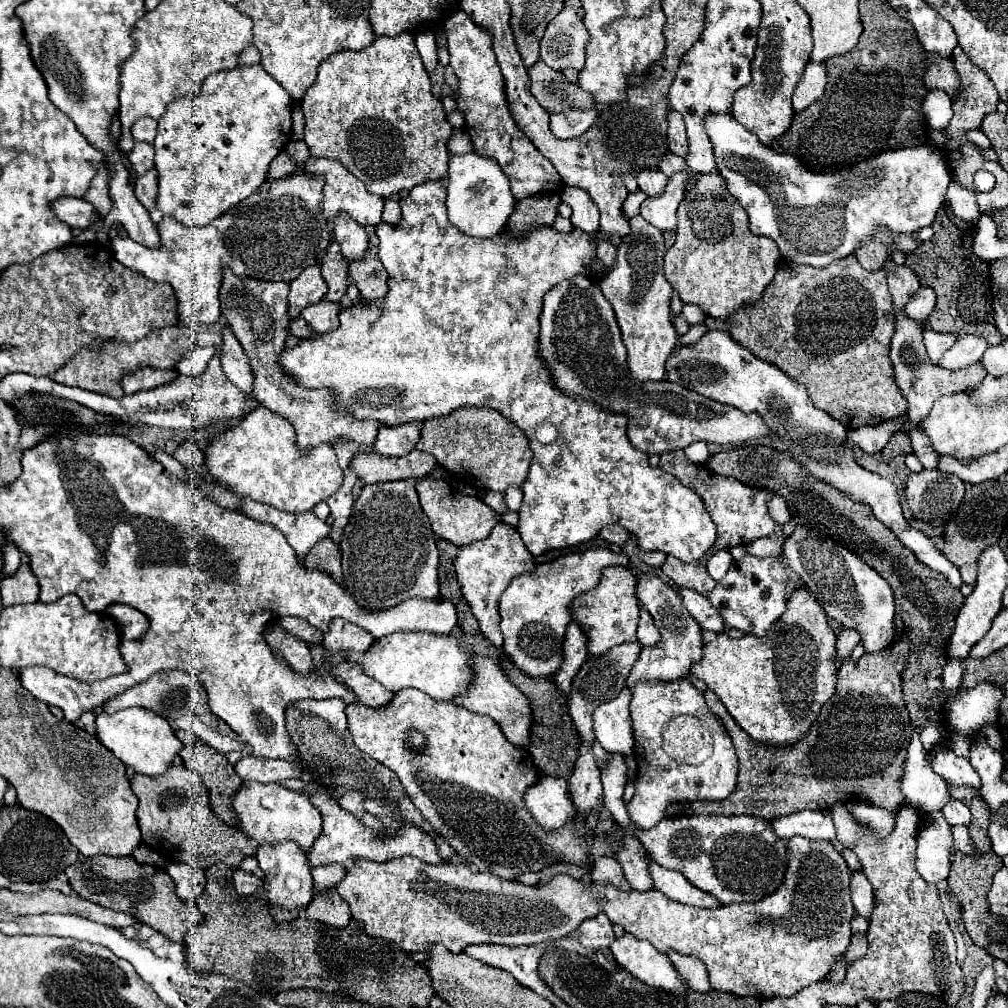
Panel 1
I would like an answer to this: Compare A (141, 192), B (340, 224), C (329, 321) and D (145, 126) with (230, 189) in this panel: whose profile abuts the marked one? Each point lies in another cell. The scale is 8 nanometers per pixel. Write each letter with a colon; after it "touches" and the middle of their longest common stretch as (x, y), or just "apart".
A: touches (157, 188)
B: apart
C: apart
D: touches (156, 132)

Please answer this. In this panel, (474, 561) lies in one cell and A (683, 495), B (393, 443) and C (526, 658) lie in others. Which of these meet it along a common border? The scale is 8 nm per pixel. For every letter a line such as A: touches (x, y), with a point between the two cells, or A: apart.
A: touches (524, 542)
B: apart
C: touches (498, 603)

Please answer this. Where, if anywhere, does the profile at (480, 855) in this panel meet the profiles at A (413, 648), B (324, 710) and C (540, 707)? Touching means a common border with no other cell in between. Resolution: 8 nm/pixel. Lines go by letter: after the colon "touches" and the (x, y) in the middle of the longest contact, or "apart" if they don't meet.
A: touches (424, 693)
B: touches (346, 717)
C: touches (533, 761)

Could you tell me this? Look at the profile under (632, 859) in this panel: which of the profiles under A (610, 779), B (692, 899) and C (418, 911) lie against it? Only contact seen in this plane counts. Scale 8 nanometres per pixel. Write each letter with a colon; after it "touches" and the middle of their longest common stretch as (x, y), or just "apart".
A: touches (628, 825)
B: touches (649, 872)
C: touches (642, 890)

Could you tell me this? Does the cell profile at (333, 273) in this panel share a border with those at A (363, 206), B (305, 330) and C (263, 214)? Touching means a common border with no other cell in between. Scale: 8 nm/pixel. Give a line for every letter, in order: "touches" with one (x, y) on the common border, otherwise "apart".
A: apart
B: apart
C: touches (320, 269)

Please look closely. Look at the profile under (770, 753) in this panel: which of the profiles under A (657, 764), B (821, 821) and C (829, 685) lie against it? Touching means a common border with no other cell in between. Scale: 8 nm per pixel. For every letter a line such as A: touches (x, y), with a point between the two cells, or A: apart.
A: touches (734, 749)
B: touches (799, 811)
C: touches (764, 742)

